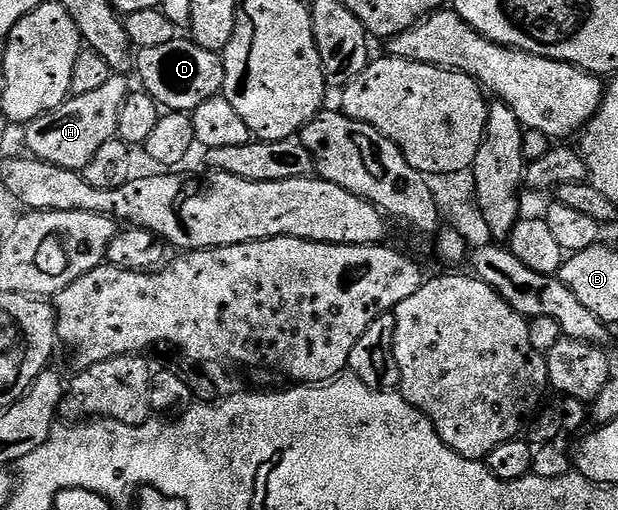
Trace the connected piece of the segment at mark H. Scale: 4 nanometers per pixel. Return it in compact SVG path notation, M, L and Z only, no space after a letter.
M122 73L111 74L101 89L96 89L93 93L71 95L54 111L44 113L25 124L26 147L30 150L27 152L35 159L81 172L88 161L92 161L92 156L99 151L100 145L118 134L120 109L124 109L124 101L132 90L131 84L126 84L126 78Z

